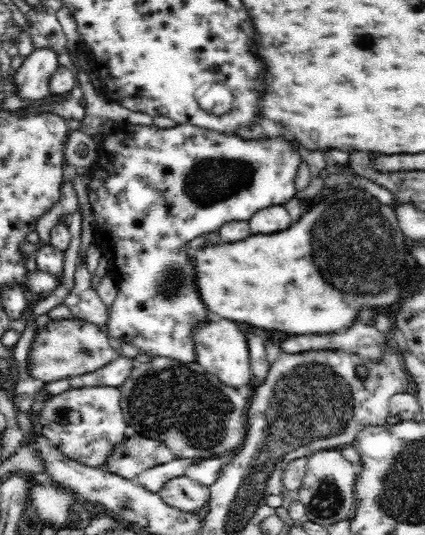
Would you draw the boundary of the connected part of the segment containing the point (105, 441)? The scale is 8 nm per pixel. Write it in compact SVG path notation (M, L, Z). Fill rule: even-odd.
M72 387L64 393L52 395L38 417L42 433L50 439L48 443L60 449L68 459L98 469L108 459L112 447L122 443L128 433L120 399L120 387Z

